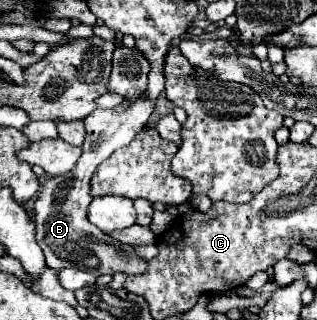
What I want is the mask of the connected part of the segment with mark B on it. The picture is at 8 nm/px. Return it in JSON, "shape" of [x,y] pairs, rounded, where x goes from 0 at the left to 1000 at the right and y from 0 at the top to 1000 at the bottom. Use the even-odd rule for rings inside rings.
{"shape":[[[445,291],[413,328],[369,353],[356,341],[300,341],[287,359],[268,366],[268,441],[256,453],[262,478],[243,497],[230,534],[211,547],[155,553],[110,622],[110,709],[117,709],[117,759],[129,766],[148,828],[174,841],[199,834],[243,834],[262,847],[281,847],[293,859],[363,859],[369,847],[388,847],[401,866],[457,853],[464,816],[438,809],[413,766],[369,759],[363,747],[344,747],[325,722],[293,709],[274,684],[274,647],[281,622],[281,584],[287,584],[287,547],[306,528],[312,509],[325,509],[338,491],[350,491],[356,472],[375,459],[394,459],[420,441],[420,428],[464,391],[470,366],[483,353],[483,316],[464,316],[464,291]]]}

